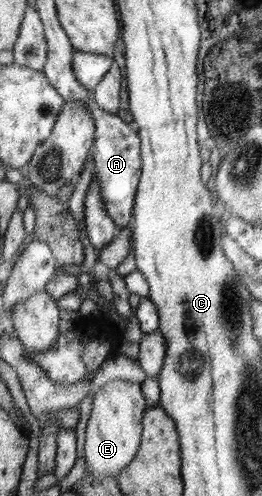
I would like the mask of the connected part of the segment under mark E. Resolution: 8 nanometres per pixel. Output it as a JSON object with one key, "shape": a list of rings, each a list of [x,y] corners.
{"shape":[[[114,379],[103,385],[93,401],[84,445],[86,473],[94,479],[116,478],[134,461],[138,450],[141,449],[142,417],[149,404],[146,402],[141,383],[121,379]]]}

